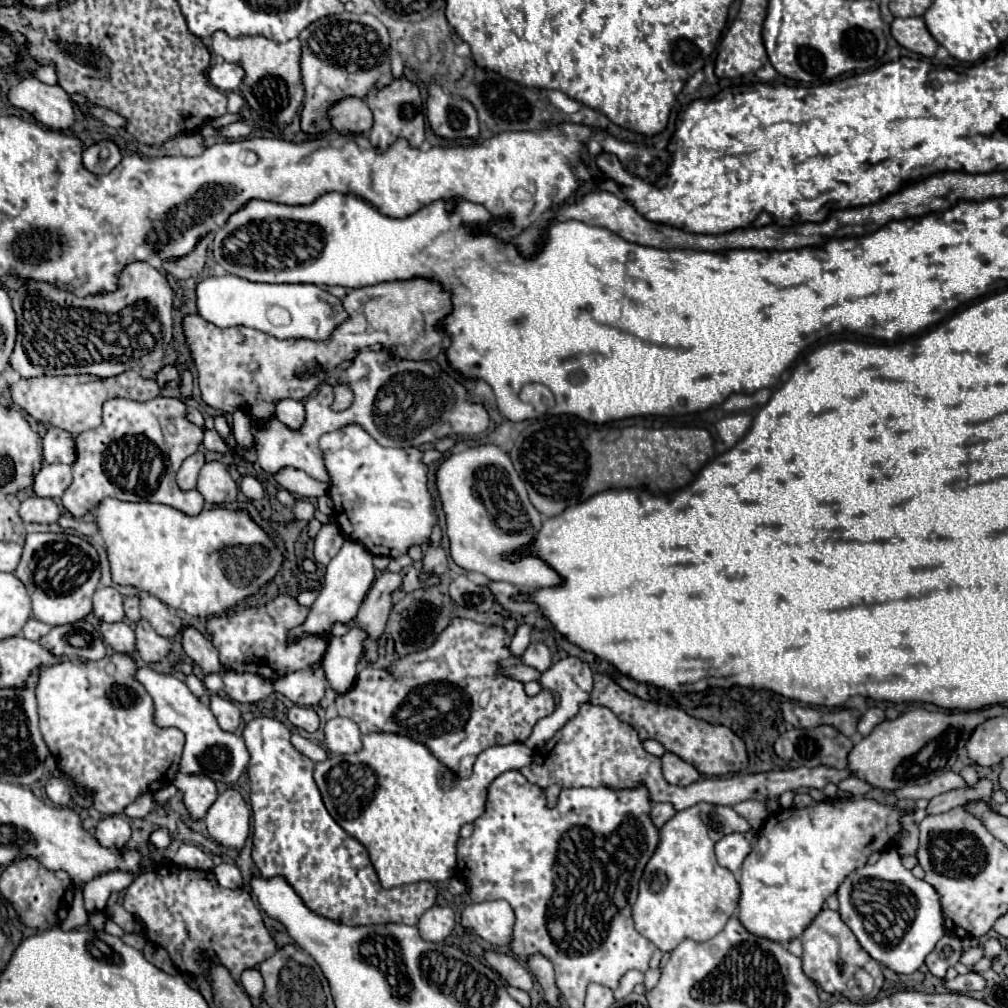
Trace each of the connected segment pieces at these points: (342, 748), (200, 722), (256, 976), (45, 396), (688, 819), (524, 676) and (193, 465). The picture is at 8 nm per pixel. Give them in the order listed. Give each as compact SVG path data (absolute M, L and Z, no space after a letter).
M335 717L325 723L325 745L331 753L355 753L361 749L361 733L355 721Z
M141 667L137 671L137 679L145 685L149 695L155 701L155 721L159 727L177 727L185 733L185 749L183 759L179 765L181 773L203 773L211 777L213 781L231 783L239 779L239 775L245 771L247 765L247 753L245 743L239 735L227 733L217 725L217 719L209 711L207 705L203 705L189 687L175 679L173 675L157 673L151 667Z
M247 969L241 975L241 985L243 989L253 997L253 999L261 999L263 993L263 977L257 969Z
M163 365L157 373L157 379L145 379L139 371L123 371L117 377L99 379L95 375L63 375L63 377L31 377L31 379L19 379L15 385L11 385L11 397L13 401L25 409L33 419L37 419L43 425L53 425L59 429L65 429L73 437L99 427L101 423L101 405L111 397L125 397L135 401L147 401L157 397L165 383L179 377L177 365Z
M709 803L677 811L675 817L661 827L661 843L649 859L639 883L633 921L635 929L663 953L673 951L683 939L695 939L699 943L709 941L735 913L739 899L737 879L717 863L713 851L717 839L733 831L749 831L749 821L731 807Z
M527 665L507 667L507 669L503 669L503 673L505 673L505 675L509 675L509 677L515 677L517 681L523 681L523 683L527 683L527 681L537 681L537 679L541 677L541 673L539 673L537 669L527 667Z
M195 453L195 455L189 455L183 463L181 463L181 467L179 467L179 471L177 471L177 483L179 483L179 487L181 489L195 489L195 483L197 483L197 475L199 475L199 469L203 467L203 463L205 463L205 457L203 457L203 453Z

